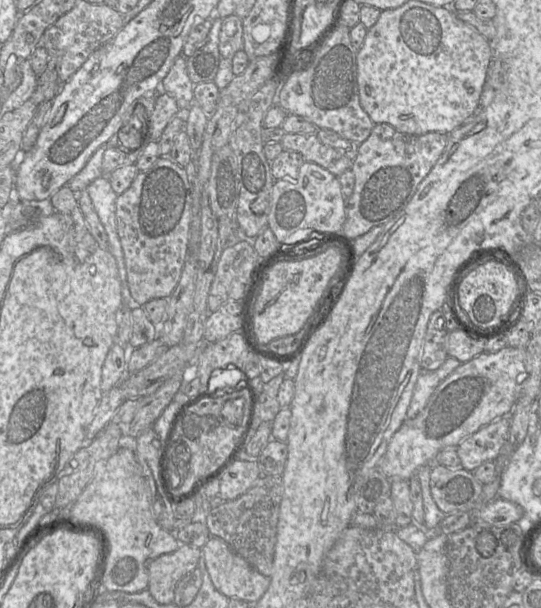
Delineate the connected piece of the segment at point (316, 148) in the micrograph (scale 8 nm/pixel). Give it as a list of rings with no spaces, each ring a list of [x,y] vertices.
[[[285,133],[280,143],[283,150],[300,153],[305,161],[316,163],[335,176],[350,170],[353,164],[344,153],[321,143],[316,133]]]

